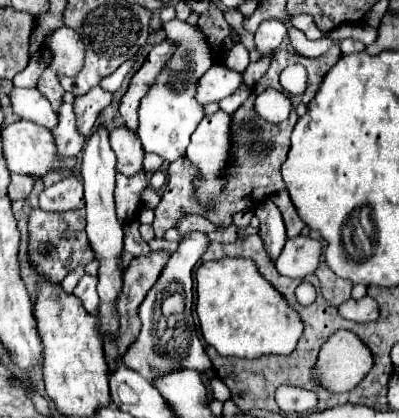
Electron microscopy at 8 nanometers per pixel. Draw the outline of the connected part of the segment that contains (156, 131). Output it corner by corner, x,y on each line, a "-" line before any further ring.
171,19
171,21
163,23
163,29
169,39
179,41
179,49
173,55
173,59
169,61
169,65
159,73
153,89
149,89
147,97
141,101
137,135
147,153
157,153
161,159
171,163
185,155
189,137
197,129
199,121
203,119
203,107
193,99
193,93
195,93
199,77
215,61
213,61
213,55
209,53
211,49
209,49
207,37
201,33
201,29
191,27
179,19

